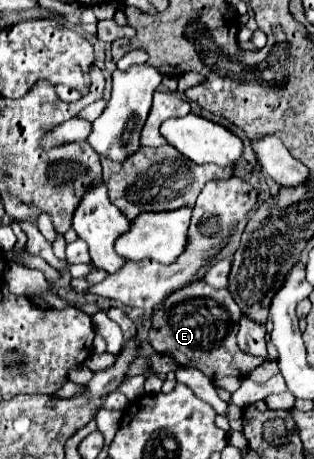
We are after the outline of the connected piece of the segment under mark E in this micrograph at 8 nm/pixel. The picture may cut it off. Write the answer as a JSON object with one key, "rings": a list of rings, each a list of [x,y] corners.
{"rings":[[[203,279],[191,281],[177,289],[151,315],[149,343],[157,353],[169,355],[181,367],[195,367],[211,379],[237,375],[245,377],[263,359],[243,353],[237,347],[235,335],[239,325],[239,307],[227,289],[213,289]]]}

